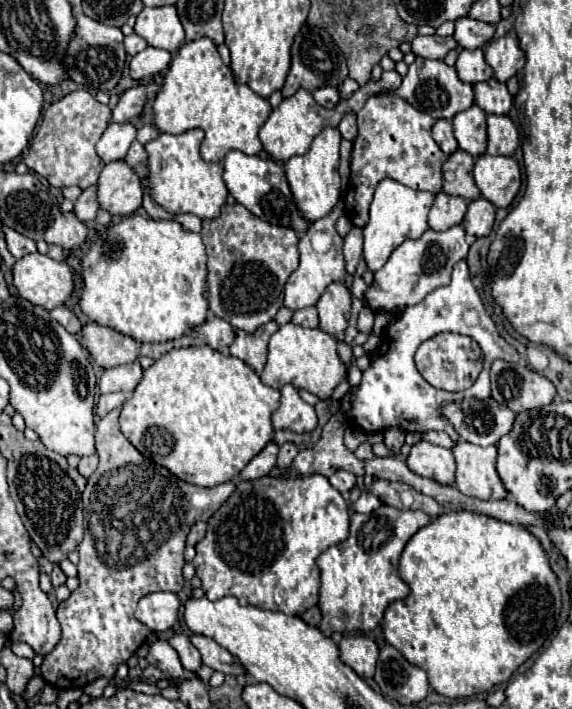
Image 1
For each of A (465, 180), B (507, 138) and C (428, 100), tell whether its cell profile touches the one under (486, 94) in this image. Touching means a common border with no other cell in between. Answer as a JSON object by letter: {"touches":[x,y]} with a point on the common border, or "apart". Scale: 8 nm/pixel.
{"A":"apart","B":{"touches":[496,114]},"C":{"touches":[473,93]}}

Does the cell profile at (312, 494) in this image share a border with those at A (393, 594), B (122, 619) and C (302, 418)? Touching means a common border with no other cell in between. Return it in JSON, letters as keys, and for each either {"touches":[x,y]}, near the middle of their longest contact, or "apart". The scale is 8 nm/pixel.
{"A":{"touches":[324,551]},"B":{"touches":[222,503]},"C":"apart"}

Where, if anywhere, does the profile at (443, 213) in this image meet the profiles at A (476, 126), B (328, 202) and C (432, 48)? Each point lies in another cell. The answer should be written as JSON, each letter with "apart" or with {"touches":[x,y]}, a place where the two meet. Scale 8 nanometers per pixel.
{"A":"apart","B":"apart","C":"apart"}

